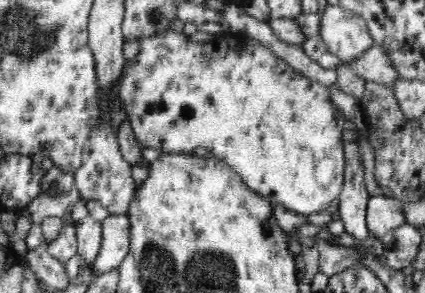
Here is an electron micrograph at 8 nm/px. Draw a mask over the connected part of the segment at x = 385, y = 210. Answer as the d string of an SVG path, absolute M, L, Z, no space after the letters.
M383 195L372 196L368 200L366 208L367 230L376 237L382 237L386 232L405 224L403 211L395 199L383 197Z

